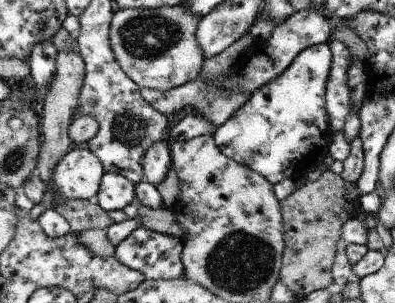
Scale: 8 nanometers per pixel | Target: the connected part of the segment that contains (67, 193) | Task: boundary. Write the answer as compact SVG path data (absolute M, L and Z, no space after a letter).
M85 145L68 151L57 164L50 185L41 203L35 204L29 213L31 221L54 206L53 194L63 194L66 199L89 199L98 194L104 169L99 158Z

